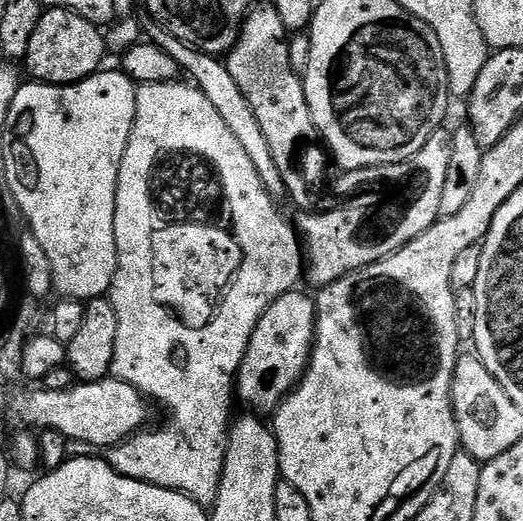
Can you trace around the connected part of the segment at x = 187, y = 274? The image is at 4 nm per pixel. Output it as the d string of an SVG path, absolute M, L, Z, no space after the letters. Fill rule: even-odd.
M176 80L176 81L174 81L174 82L162 82L162 83L161 83L161 84L149 84L149 85L148 85L148 86L139 86L139 87L138 87L138 89L136 89L136 92L135 92L135 123L134 123L134 124L133 124L133 128L132 128L132 129L131 129L131 135L130 135L130 136L129 136L129 144L128 144L128 145L127 145L127 147L126 147L126 148L125 148L125 156L124 156L124 157L123 157L123 159L122 159L122 160L121 160L121 168L120 168L120 169L119 169L119 183L118 183L118 184L117 184L117 200L116 200L116 201L115 201L115 219L114 219L114 220L113 220L113 228L114 228L114 229L115 229L115 239L116 239L116 240L117 240L117 272L116 272L116 273L115 273L115 275L114 275L114 276L113 276L113 284L112 284L112 285L111 285L111 288L110 288L110 291L109 291L109 297L110 297L110 300L111 300L111 303L112 303L112 304L113 304L113 308L114 308L114 309L115 309L115 311L116 311L116 312L117 312L117 348L116 348L116 349L115 349L115 351L114 351L114 352L113 352L113 364L112 364L112 365L111 365L111 374L112 374L112 375L114 375L114 377L117 377L117 378L120 378L120 379L121 379L121 381L123 381L123 382L128 382L128 383L129 383L129 384L133 384L133 388L137 388L137 389L138 389L138 390L139 390L139 392L140 392L140 394L142 394L142 395L143 395L143 397L144 397L144 398L146 398L146 399L148 399L148 400L150 400L150 401L151 401L151 402L152 402L152 403L155 403L155 402L160 402L160 404L161 404L161 405L163 405L163 406L164 406L164 408L165 408L165 409L167 409L167 410L171 410L171 419L169 419L169 420L168 420L168 422L167 422L167 427L165 427L165 428L164 428L164 430L159 430L159 431L157 431L157 432L156 432L156 434L147 434L147 433L148 433L148 432L139 432L139 433L136 433L136 434L135 434L135 435L134 435L134 438L133 438L133 442L136 442L136 446L131 446L131 445L132 445L132 444L124 444L124 445L121 445L121 446L112 446L112 447L110 447L110 449L108 449L108 450L107 450L107 451L106 451L106 454L105 454L105 461L106 461L106 462L108 462L108 464L110 464L110 466L112 466L112 467L113 467L113 468L114 468L114 470L115 470L115 471L117 471L117 473L118 473L118 474L124 474L124 476L126 476L126 477L127 477L127 478L132 478L132 479L133 479L133 480L137 480L137 481L138 481L138 482L148 482L148 483L149 483L149 484L153 484L153 485L154 485L154 486L164 486L164 488L166 488L166 489L167 489L167 490L180 490L180 492L181 492L181 493L183 493L183 494L184 494L184 495L185 495L185 496L189 496L189 497L190 497L190 498L194 498L194 499L195 499L195 501L197 501L197 502L201 502L201 503L204 503L204 504L207 504L207 503L210 503L210 502L211 502L211 501L212 501L212 499L214 499L214 497L215 497L215 493L216 493L216 492L217 492L217 491L218 491L218 490L219 490L219 481L220 481L220 480L221 480L221 472L222 472L222 471L223 471L223 457L224 457L224 456L225 456L225 452L226 452L226 451L227 451L227 439L228 439L228 437L229 437L229 423L230 423L230 422L231 422L231 421L232 421L232 418L233 418L233 413L232 413L232 414L231 414L231 398L232 398L232 402L233 402L233 387L234 387L234 385L235 385L235 376L236 376L236 374L238 374L238 372L239 372L239 369L240 369L240 368L241 368L241 360L245 360L245 352L246 352L246 351L247 351L247 349L248 349L248 348L249 348L249 340L250 340L250 339L251 339L251 337L252 337L252 336L253 336L253 328L257 328L257 320L261 320L261 316L262 316L262 315L263 315L263 314L264 314L264 312L266 312L266 311L267 311L267 309L268 309L268 308L269 308L269 304L273 304L273 300L277 300L277 299L278 299L278 298L279 298L279 297L281 297L281 296L282 296L282 295L283 295L283 294L287 294L287 293L288 293L288 292L289 292L289 291L291 291L291 290L294 290L294 289L296 289L296 287L298 287L298 286L299 286L299 285L300 285L300 283L299 283L299 278L300 278L300 282L301 282L301 279L302 279L302 278L303 278L303 277L304 277L304 274L305 274L305 251L304 251L304 249L303 249L303 247L302 247L302 245L301 245L301 239L300 239L300 237L299 237L299 235L298 235L298 233L297 233L297 230L296 230L296 227L295 227L295 226L294 226L294 225L292 225L292 223L291 223L291 226L290 226L290 224L289 224L289 223L287 223L287 222L286 222L286 220L285 220L285 219L283 219L283 214L282 214L282 212L281 212L281 211L279 211L279 210L278 210L278 208L280 208L280 207L279 207L279 206L278 206L278 205L277 205L277 202L276 202L276 200L275 200L275 199L274 199L274 198L271 198L271 196L270 196L270 194L269 194L269 192L268 192L268 191L267 191L267 190L266 190L266 188L265 188L265 184L263 184L263 183L262 183L262 182L261 182L261 178L260 178L260 177L259 177L259 176L258 176L258 174L257 174L257 169L255 169L255 167L254 167L254 166L253 166L253 163L252 163L252 161L251 161L251 160L249 160L249 158L248 158L248 157L247 157L247 156L246 156L246 154L245 154L245 149L243 149L243 148L241 148L241 144L239 144L239 143L238 143L238 142L237 142L237 140L236 140L236 139L235 139L235 138L233 138L233 137L232 137L232 136L231 136L231 134L230 134L230 130L229 130L229 128L227 128L227 127L226 127L226 124L225 124L225 122L224 122L224 120L223 120L223 119L222 119L222 118L221 118L221 116L219 116L219 115L218 115L218 114L217 114L217 108L213 108L213 104L211 104L211 103L210 103L210 102L209 102L209 100L207 100L207 99L206 99L206 96L204 96L204 94L203 94L203 93L202 93L202 91L200 91L200 90L199 90L199 89L198 89L198 87L197 87L197 86L196 86L196 85L194 85L194 84L188 84L188 83L187 83L187 82L186 82L186 84L185 84L185 83L183 83L183 80ZM160 148L185 148L185 149L187 149L187 150L201 150L201 152L202 152L202 153L203 153L203 154L207 154L207 158L211 158L211 162L215 162L215 166L219 166L219 178L151 178L151 174L147 174L147 170L148 170L148 169L149 169L149 168L150 168L150 167L151 167L151 158L155 158L155 154L159 154L159 149L160 149ZM195 202L196 202L196 203L197 203L197 204L198 204L198 206L201 206L201 208L203 208L203 210L205 210L205 212L215 212L215 220L231 220L231 222L233 222L233 216L235 216L235 220L237 220L237 224L243 224L243 226L245 226L245 228L255 228L255 238L251 238L251 240L255 240L255 244L249 244L249 242L247 242L247 254L249 254L249 258L247 258L247 260L253 260L253 276L249 276L249 282L251 282L251 284L247 284L247 292L245 292L245 296L241 296L241 300L239 300L239 310L237 310L237 308L211 308L211 298L221 298L221 296L219 296L219 294L217 294L217 288L219 288L219 284L217 284L217 282L215 282L215 278L213 278L213 270L211 270L211 268L213 268L213 264L211 264L211 258L203 258L203 246L197 246L197 244L193 244L193 238L195 238L195 236L197 236L197 232L193 232L193 220L195 220ZM151 212L177 212L177 230L175 230L175 232L171 232L171 234L169 234L169 236L161 236L161 228L159 228L159 236L155 236L155 238L153 238L153 236L151 236Z

